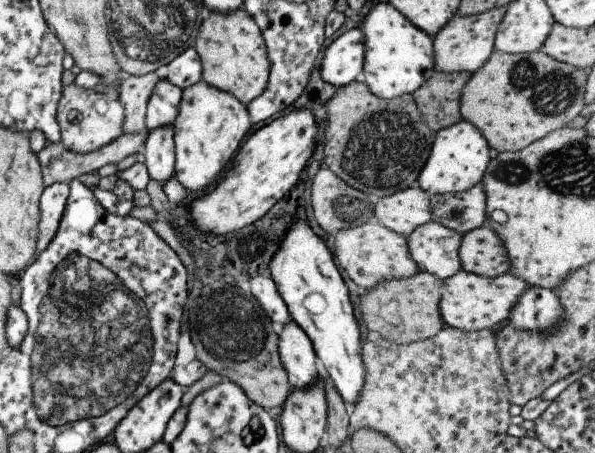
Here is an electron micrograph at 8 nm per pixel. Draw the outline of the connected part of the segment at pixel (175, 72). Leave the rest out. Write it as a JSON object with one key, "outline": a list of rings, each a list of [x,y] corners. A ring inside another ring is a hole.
{"outline":[[[193,47],[182,51],[165,66],[165,80],[181,90],[201,80],[201,63]]]}

